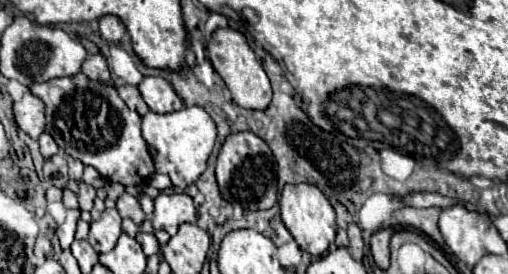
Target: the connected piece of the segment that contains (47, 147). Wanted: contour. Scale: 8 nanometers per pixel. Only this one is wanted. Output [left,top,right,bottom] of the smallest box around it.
[38,132,58,158]

